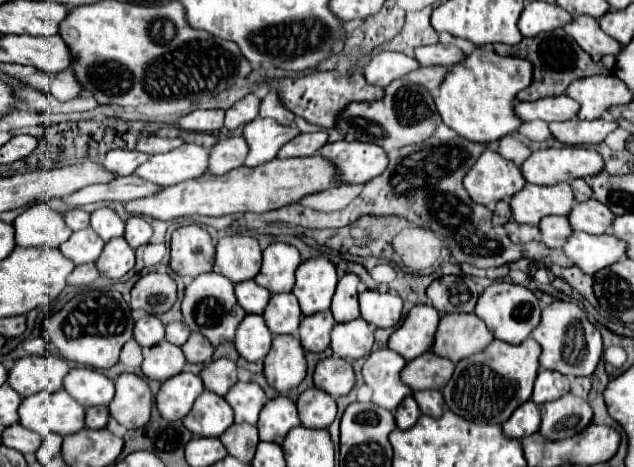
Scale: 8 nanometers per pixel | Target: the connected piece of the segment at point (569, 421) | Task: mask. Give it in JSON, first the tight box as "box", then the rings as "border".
{"box":[539,392,593,440],"border":[[[571,392],[557,400],[545,402],[539,408],[541,408],[539,434],[545,436],[547,440],[563,440],[575,436],[583,428],[587,428],[593,418],[589,402]]]}

